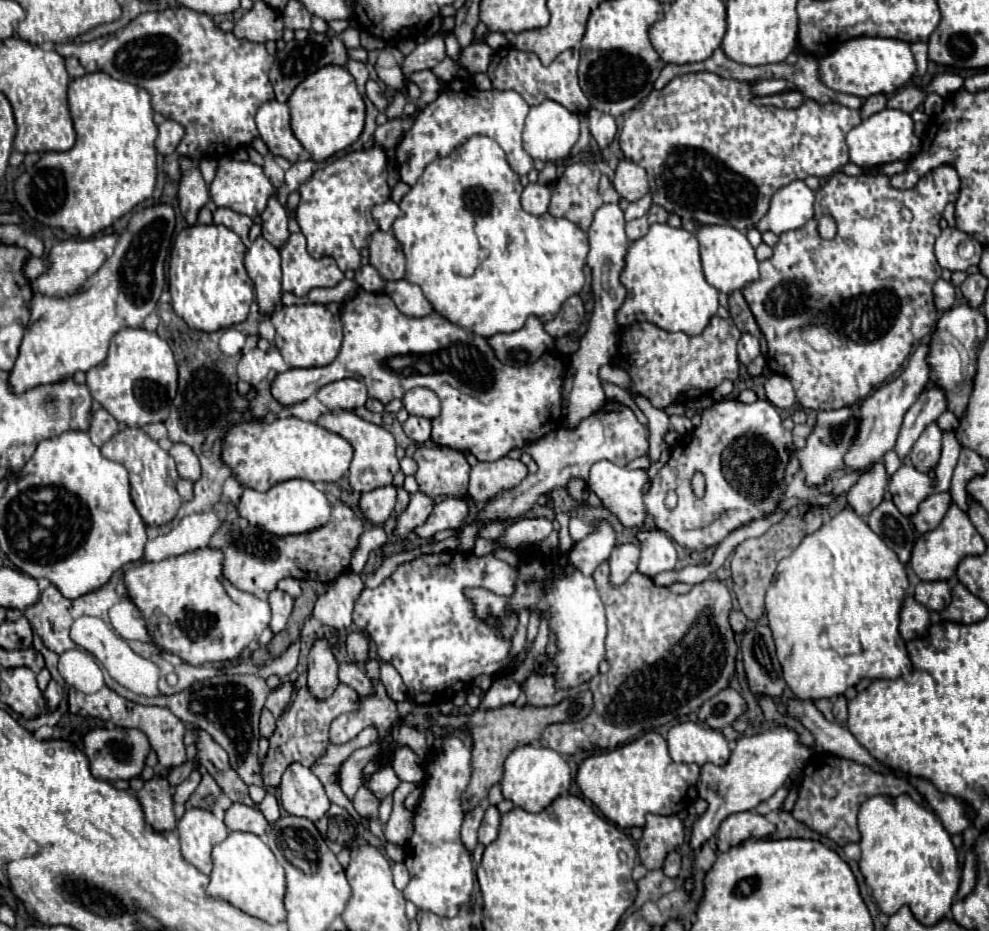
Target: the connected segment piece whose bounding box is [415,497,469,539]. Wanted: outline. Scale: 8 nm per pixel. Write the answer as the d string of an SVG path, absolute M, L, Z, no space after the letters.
M447 497L439 505L433 507L433 513L429 515L427 523L417 527L417 535L423 539L433 537L437 531L445 529L457 529L465 523L465 517L469 515L469 501L459 497Z

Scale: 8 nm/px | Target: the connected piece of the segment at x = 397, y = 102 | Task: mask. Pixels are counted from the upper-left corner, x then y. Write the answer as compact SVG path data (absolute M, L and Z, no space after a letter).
M397 89L397 91L393 93L393 99L391 99L391 103L389 103L389 109L386 110L386 115L389 117L389 121L395 119L395 117L399 117L399 115L403 113L405 103L407 103L405 93L403 93L401 89Z

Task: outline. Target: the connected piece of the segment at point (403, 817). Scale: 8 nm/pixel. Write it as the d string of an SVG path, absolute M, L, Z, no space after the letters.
M401 783L393 797L395 797L395 805L393 805L393 813L389 817L389 821L385 823L385 839L389 843L395 843L395 845L405 845L411 835L413 835L413 813L407 811L403 807L403 799L415 789L417 785L415 783Z

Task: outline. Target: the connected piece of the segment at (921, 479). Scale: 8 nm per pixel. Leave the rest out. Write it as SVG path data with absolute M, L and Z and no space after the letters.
M901 465L899 471L889 481L889 491L893 495L893 503L897 509L911 517L917 513L917 507L935 493L949 491L951 483L945 483L943 475L937 473L935 479L931 479L927 473L919 473L915 467Z

